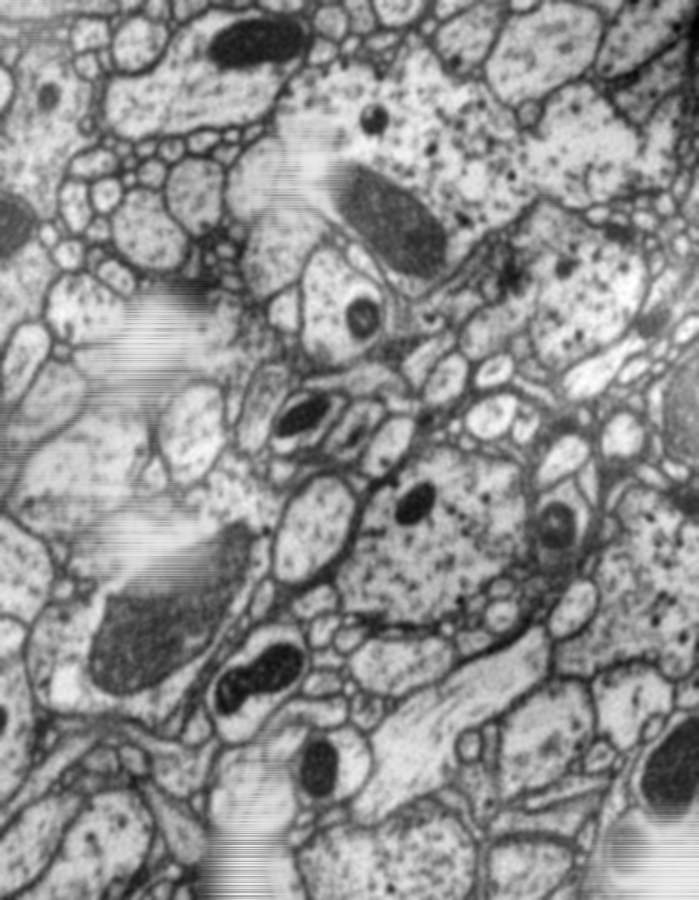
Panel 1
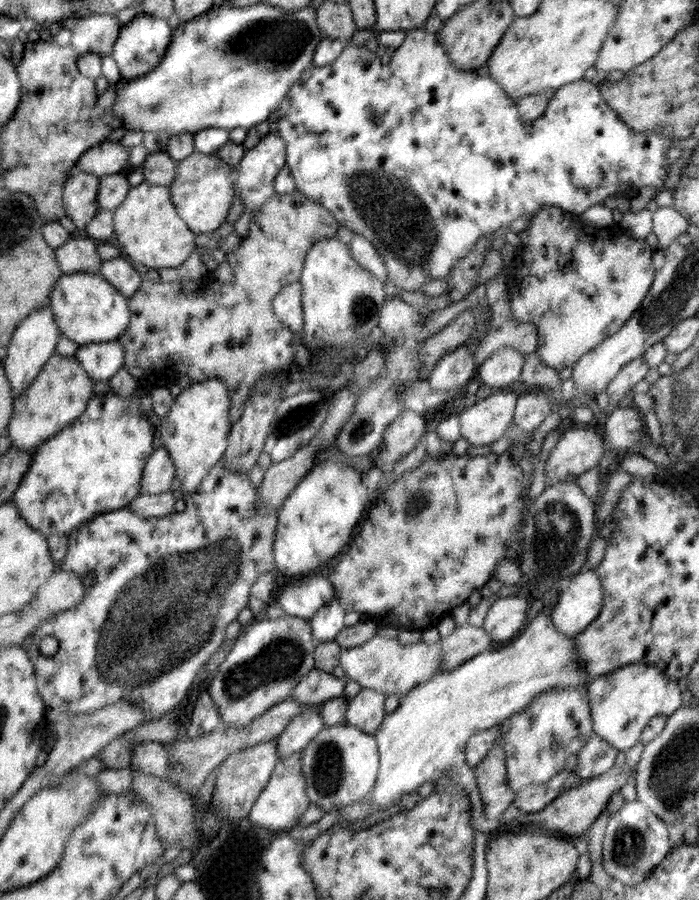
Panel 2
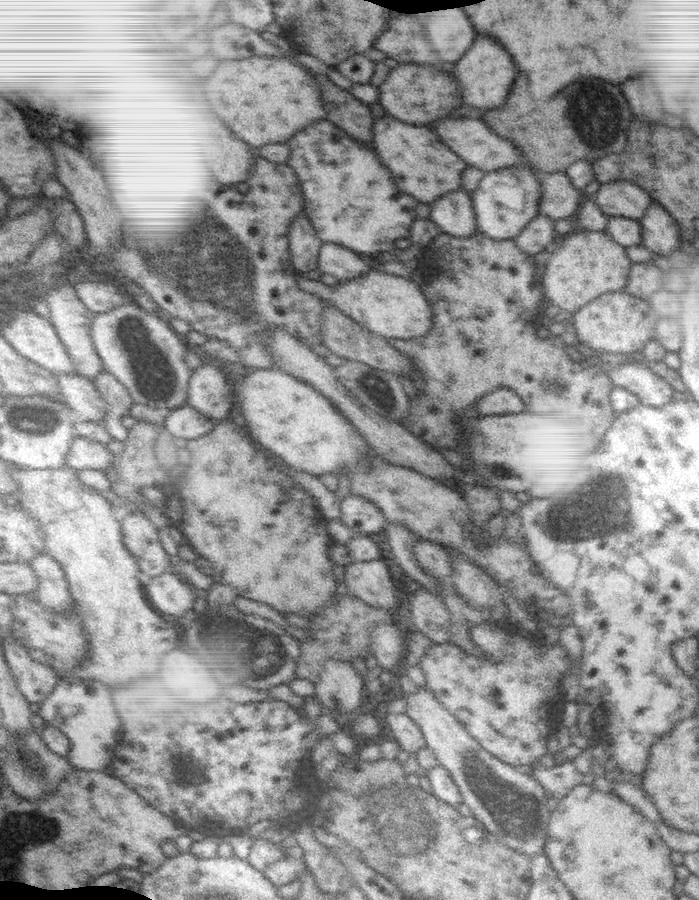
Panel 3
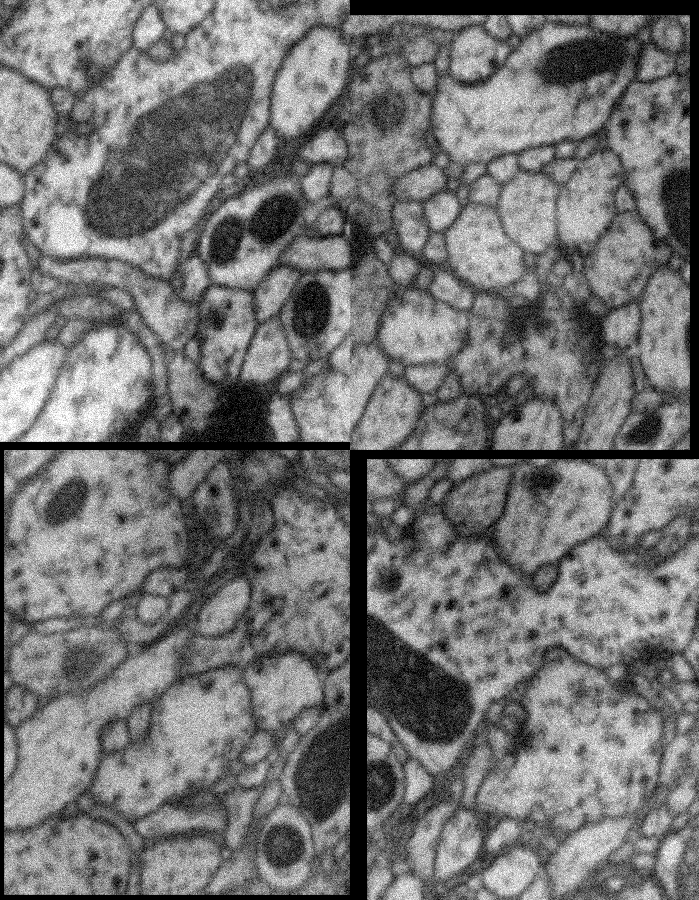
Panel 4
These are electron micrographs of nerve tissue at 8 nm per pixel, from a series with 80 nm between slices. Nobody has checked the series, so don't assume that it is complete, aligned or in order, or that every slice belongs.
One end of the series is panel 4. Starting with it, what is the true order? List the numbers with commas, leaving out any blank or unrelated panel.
4, 1, 2, 3

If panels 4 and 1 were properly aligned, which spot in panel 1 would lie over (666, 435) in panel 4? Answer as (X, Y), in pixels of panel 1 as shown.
(326, 421)

